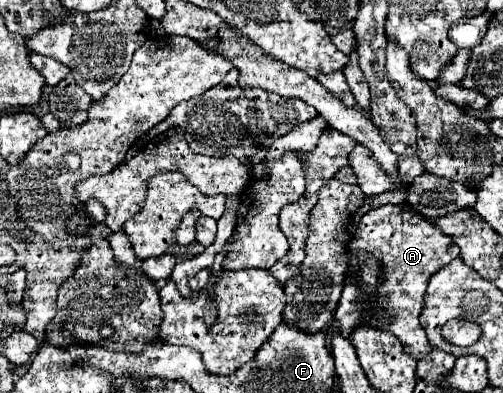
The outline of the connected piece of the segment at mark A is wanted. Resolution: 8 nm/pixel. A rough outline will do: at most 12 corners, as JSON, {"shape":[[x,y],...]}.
{"shape":[[411,205],[365,213],[351,247],[385,271],[361,305],[349,277],[329,333],[363,319],[425,355],[419,313],[429,277],[459,255]]}

